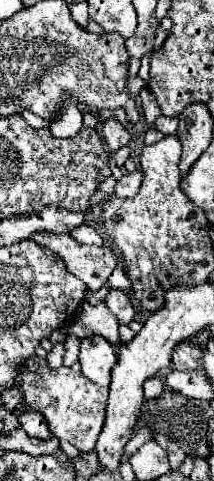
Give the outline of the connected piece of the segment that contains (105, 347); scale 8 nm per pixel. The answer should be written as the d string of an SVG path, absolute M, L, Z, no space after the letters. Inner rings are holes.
M88 336L82 340L80 346L80 364L82 364L82 374L100 386L110 384L110 370L116 364L116 352L114 346L102 338L102 336Z

